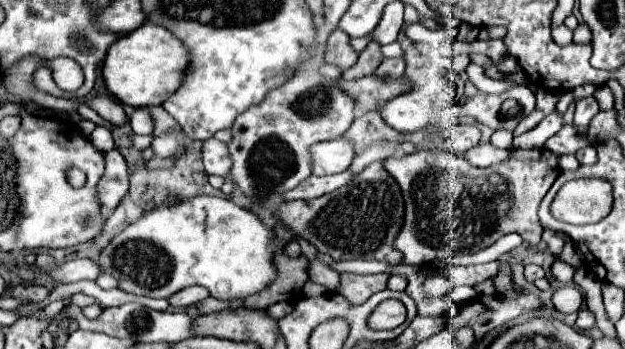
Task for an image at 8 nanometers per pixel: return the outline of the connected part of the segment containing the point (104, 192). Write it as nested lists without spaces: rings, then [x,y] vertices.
[[[111,149],[105,153],[105,175],[97,183],[97,197],[99,205],[111,213],[119,201],[127,195],[129,189],[129,173],[127,173],[127,163],[123,155],[117,149]]]

